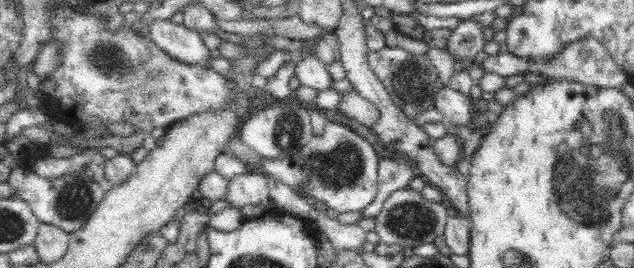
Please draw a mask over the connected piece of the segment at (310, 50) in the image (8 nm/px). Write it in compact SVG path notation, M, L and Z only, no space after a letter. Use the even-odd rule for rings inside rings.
M328 30L320 37L304 39L301 42L304 45L304 51L300 49L300 53L295 54L297 57L311 56L320 59L326 67L341 62L341 44L335 30Z

